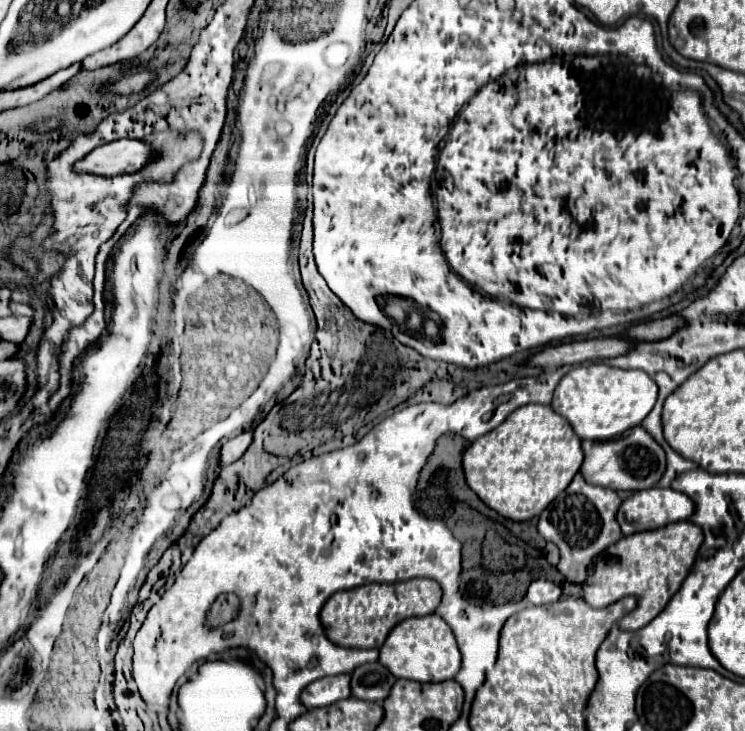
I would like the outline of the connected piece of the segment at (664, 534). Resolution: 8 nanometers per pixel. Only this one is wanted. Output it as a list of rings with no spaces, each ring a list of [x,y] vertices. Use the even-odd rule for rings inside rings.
[[[677,521],[653,531],[621,537],[621,541],[611,545],[607,553],[601,553],[599,561],[595,561],[595,565],[591,567],[591,577],[587,577],[589,581],[587,585],[583,585],[583,597],[595,609],[613,605],[627,595],[637,597],[637,609],[631,611],[629,617],[623,617],[621,623],[621,629],[637,631],[649,625],[681,589],[681,583],[687,579],[701,545],[701,527],[691,521]]]

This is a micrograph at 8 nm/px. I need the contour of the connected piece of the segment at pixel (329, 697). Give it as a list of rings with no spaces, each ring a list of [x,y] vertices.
[[[335,675],[323,677],[303,689],[301,701],[307,709],[327,707],[341,699],[351,697],[351,675]]]

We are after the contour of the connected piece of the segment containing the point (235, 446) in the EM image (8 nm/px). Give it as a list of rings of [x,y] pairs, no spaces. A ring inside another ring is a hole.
[[[251,431],[249,433],[241,433],[235,439],[225,441],[223,447],[221,447],[221,467],[237,461],[249,449],[251,443],[253,443],[253,433]]]

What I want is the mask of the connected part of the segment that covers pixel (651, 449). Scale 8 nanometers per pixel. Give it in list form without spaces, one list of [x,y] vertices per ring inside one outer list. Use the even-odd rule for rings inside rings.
[[[629,429],[623,439],[615,441],[583,441],[585,461],[581,465],[581,475],[587,483],[607,487],[613,491],[643,491],[659,483],[667,469],[667,457],[663,447],[643,429]]]

